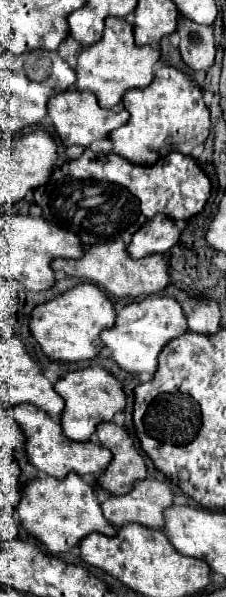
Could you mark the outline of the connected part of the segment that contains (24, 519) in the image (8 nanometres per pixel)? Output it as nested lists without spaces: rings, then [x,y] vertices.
[[[69,473],[63,481],[53,477],[29,481],[29,487],[23,489],[23,497],[17,511],[21,527],[25,527],[33,537],[37,537],[51,553],[71,551],[75,545],[79,545],[83,537],[95,531],[107,537],[117,535],[117,527],[103,517],[93,487],[87,485],[77,473]]]

